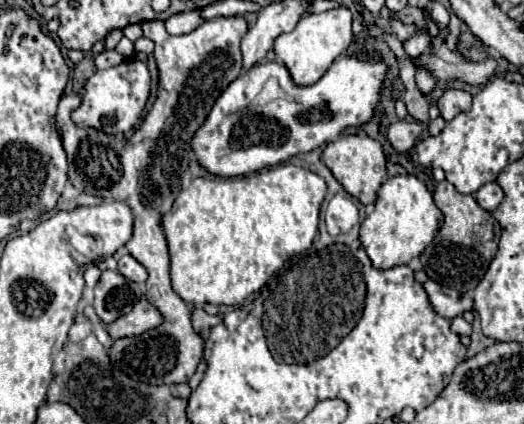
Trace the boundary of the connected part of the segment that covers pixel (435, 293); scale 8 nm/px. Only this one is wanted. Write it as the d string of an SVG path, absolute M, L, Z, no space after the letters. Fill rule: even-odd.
M431 279L427 283L423 283L423 287L429 293L433 309L437 309L437 313L441 313L447 319L455 319L457 315L463 315L465 311L473 309L473 297L469 293L449 289Z

